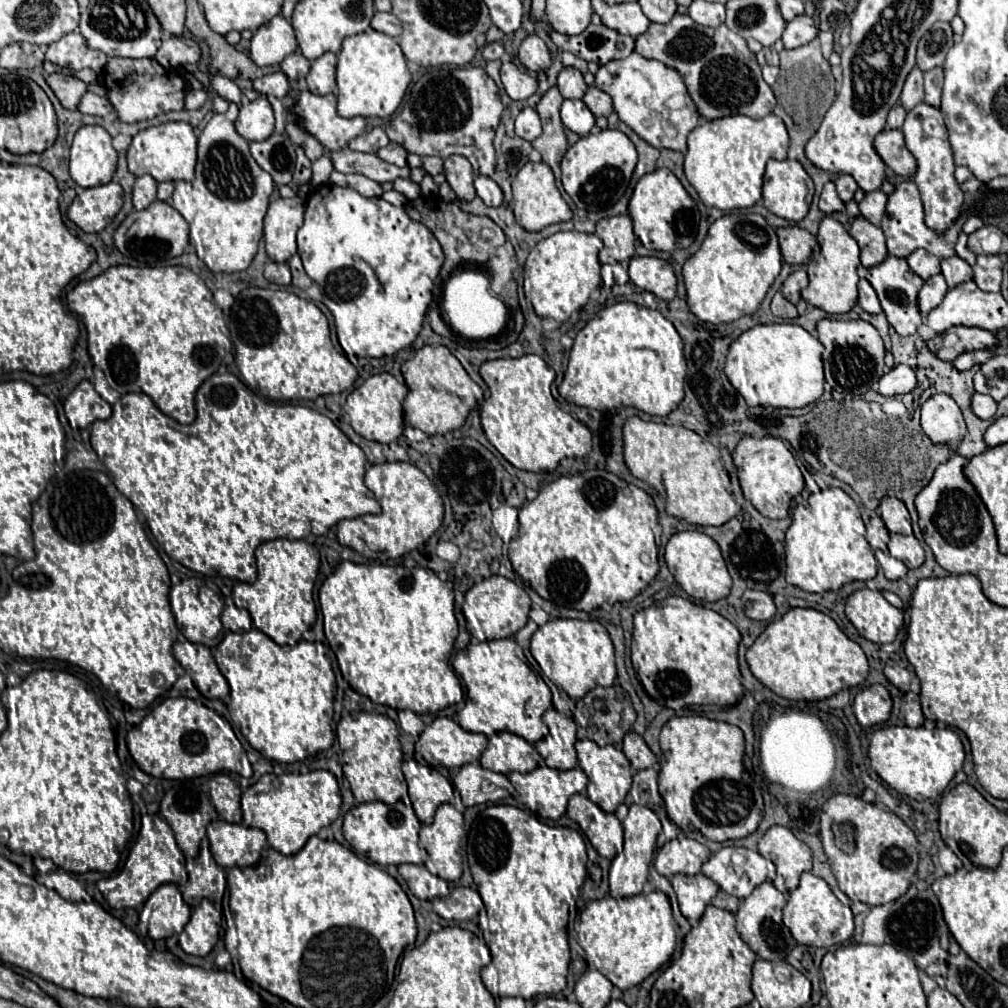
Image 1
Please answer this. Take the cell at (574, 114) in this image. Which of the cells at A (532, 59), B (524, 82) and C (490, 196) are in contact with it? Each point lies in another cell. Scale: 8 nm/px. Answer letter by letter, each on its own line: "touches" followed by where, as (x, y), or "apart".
A: apart
B: apart
C: apart

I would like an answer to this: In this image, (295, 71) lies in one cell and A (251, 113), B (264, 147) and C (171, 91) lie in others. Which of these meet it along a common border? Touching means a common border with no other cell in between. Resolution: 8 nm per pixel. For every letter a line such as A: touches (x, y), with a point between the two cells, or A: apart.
A: apart
B: apart
C: apart

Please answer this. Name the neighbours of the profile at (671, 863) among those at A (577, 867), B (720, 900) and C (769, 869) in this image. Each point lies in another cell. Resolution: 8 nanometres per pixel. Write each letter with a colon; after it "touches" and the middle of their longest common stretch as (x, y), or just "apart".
A: apart
B: apart
C: touches (705, 862)

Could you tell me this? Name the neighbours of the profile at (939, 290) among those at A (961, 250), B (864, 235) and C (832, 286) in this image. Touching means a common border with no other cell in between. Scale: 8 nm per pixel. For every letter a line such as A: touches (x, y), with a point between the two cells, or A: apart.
A: apart
B: apart
C: apart

